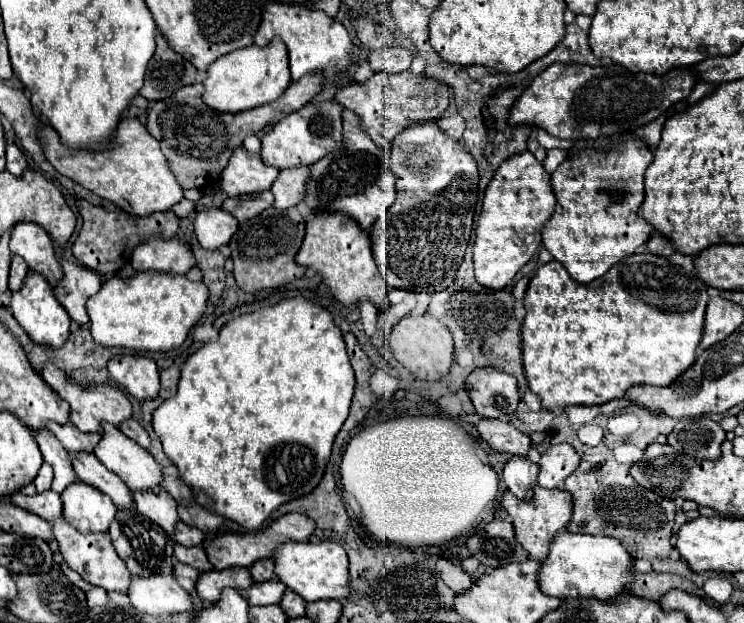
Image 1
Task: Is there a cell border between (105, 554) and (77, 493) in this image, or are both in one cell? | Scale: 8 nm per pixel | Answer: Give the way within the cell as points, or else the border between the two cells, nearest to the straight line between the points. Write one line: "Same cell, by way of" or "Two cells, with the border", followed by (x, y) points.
Two cells, with the border (62, 517), (64, 517), (72, 526), (74, 526), (74, 528), (77, 528), (78, 532), (81, 532), (82, 534), (87, 534), (90, 532), (108, 533)

